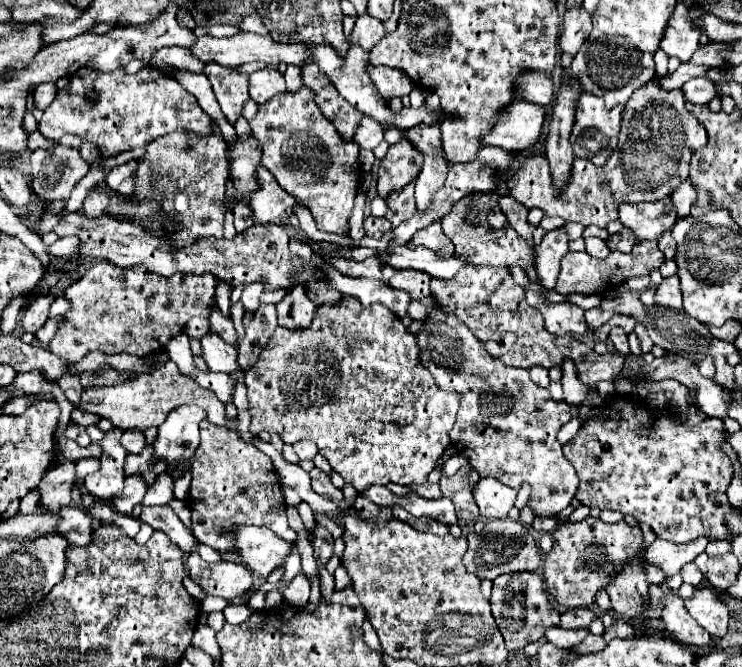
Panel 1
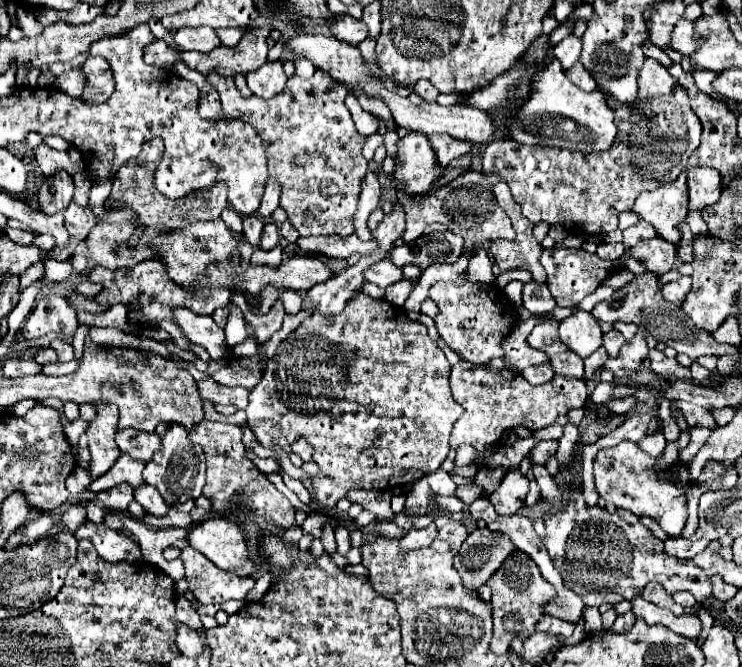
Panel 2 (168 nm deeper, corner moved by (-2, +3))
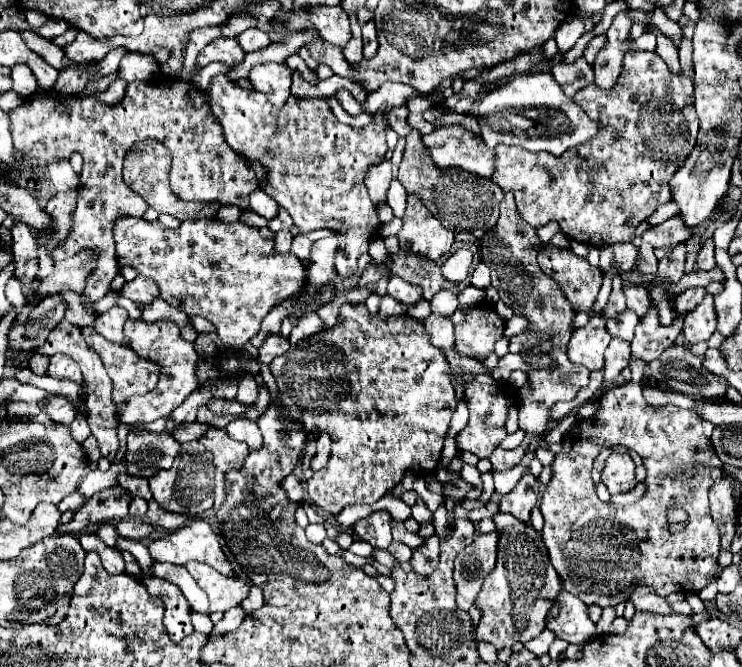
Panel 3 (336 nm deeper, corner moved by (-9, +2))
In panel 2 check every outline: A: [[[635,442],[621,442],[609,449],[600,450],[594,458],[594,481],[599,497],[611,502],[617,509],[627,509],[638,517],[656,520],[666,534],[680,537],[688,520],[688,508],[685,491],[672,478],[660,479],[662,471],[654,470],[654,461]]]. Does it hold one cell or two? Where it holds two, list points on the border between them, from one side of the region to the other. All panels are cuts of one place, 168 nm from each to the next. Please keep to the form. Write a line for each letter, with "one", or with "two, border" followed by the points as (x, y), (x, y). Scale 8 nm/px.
A: one

